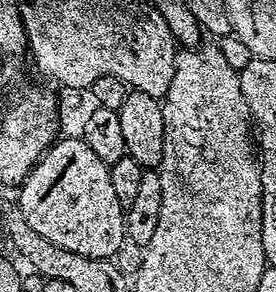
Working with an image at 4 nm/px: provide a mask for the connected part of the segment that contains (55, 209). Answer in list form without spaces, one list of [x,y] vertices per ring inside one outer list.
[[[82,137],[62,138],[45,151],[29,176],[18,187],[19,212],[25,216],[25,220],[29,220],[29,228],[33,228],[33,232],[41,232],[45,240],[53,240],[53,244],[69,248],[69,252],[77,252],[86,258],[114,259],[114,254],[125,243],[125,208],[113,192],[109,168],[95,155],[93,148],[83,142]]]

